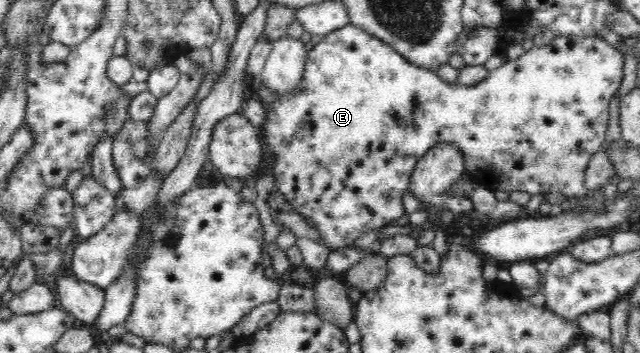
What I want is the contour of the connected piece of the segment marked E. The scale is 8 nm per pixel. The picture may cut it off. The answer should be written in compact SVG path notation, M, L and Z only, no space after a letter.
M348 24L346 27L335 29L334 32L326 34L317 45L309 46L308 57L304 75L300 81L300 87L288 95L277 95L274 93L274 101L270 107L266 107L266 119L262 121L260 129L264 148L267 152L266 167L261 173L274 175L276 185L273 193L280 193L286 201L294 207L294 213L304 217L305 221L319 231L321 243L333 249L341 246L351 245L362 233L384 227L394 220L400 219L405 214L402 197L410 190L411 177L418 160L438 144L454 144L458 151L462 152L465 171L475 180L477 186L490 189L492 192L503 190L526 191L533 195L560 192L563 196L578 198L584 201L590 192L584 187L584 174L588 161L596 151L602 149L606 143L606 132L609 121L608 104L611 98L618 93L624 72L624 57L621 57L618 49L606 42L599 36L576 37L575 35L558 35L548 45L534 46L514 61L506 61L502 67L489 72L484 81L476 85L465 87L456 82L454 85L440 79L436 72L430 69L416 68L409 63L402 54L398 54L390 45L378 37L364 31L364 29Z

